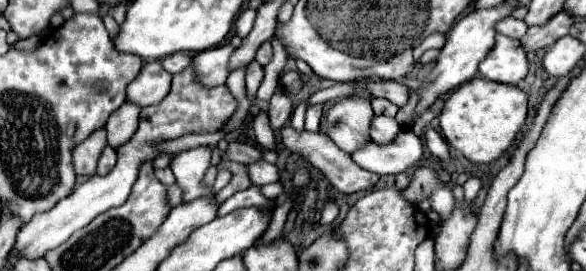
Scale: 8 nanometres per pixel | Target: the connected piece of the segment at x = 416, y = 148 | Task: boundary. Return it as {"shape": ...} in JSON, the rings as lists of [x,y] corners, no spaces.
{"shape":[[[402,129],[392,143],[366,143],[360,151],[354,151],[352,161],[362,169],[376,175],[390,175],[414,169],[422,157],[422,141],[412,131]]]}

